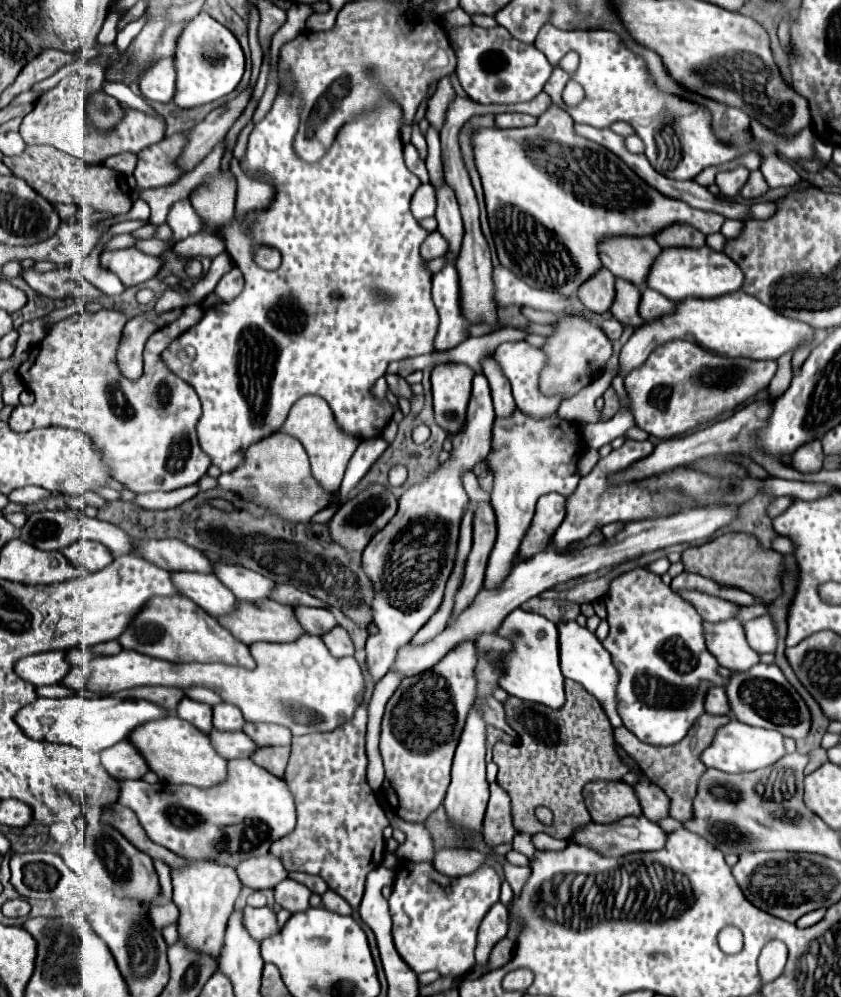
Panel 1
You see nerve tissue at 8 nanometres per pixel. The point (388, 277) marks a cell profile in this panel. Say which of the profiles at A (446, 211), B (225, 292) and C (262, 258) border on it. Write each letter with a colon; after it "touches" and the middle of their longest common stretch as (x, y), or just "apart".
A: touches (427, 269)
B: touches (243, 287)
C: touches (269, 246)

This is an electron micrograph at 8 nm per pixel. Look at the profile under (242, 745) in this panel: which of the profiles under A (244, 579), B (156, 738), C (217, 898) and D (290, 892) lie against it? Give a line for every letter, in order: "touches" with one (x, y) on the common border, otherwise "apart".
A: apart
B: touches (214, 748)
C: apart
D: apart

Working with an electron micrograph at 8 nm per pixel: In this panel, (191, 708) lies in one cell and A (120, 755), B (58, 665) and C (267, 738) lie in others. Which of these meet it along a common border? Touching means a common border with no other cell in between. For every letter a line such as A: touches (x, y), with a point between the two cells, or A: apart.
A: apart
B: apart
C: apart

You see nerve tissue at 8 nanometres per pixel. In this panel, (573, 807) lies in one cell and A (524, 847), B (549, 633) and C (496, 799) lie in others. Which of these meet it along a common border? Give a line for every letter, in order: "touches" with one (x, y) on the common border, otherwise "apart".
A: touches (524, 832)
B: touches (542, 702)
C: touches (509, 802)

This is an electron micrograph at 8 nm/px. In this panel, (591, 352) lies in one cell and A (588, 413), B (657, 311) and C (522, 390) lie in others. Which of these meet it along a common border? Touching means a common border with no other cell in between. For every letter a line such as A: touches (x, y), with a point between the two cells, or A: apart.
A: touches (586, 386)
B: apart
C: touches (540, 374)

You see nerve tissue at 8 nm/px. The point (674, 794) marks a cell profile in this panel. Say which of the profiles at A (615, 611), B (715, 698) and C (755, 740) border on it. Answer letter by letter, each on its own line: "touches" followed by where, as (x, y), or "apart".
A: touches (661, 745)
B: touches (718, 714)
C: touches (711, 742)

